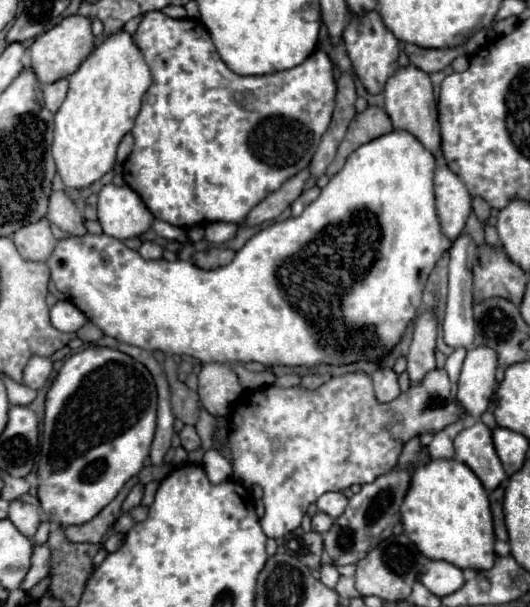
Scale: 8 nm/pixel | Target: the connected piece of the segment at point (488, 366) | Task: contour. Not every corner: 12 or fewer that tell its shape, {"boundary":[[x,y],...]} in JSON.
{"boundary":[[470,348],[458,382],[458,402],[470,416],[488,410],[498,354]]}

